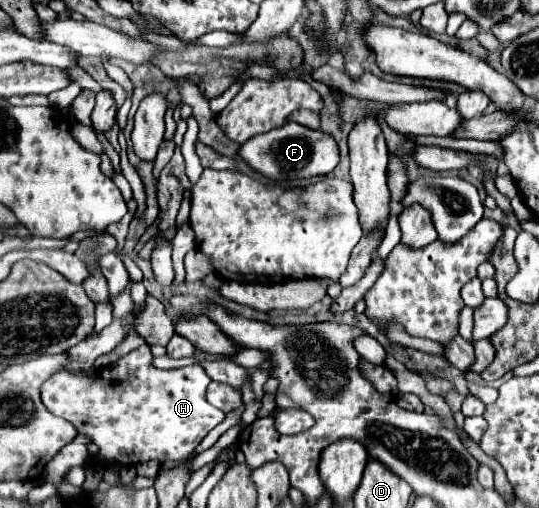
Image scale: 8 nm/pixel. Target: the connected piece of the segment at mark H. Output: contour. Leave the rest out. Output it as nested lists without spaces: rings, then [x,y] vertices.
[[[141,345],[139,349],[115,361],[113,365],[101,369],[95,379],[59,371],[41,385],[41,401],[53,415],[67,419],[69,423],[75,425],[79,433],[91,437],[91,441],[99,447],[95,459],[101,465],[125,467],[125,465],[139,465],[149,459],[157,459],[161,463],[181,461],[203,441],[203,437],[213,427],[217,427],[225,419],[225,413],[207,401],[205,391],[211,379],[199,365],[161,371],[151,365],[151,359],[153,355],[149,351],[149,345]]]

